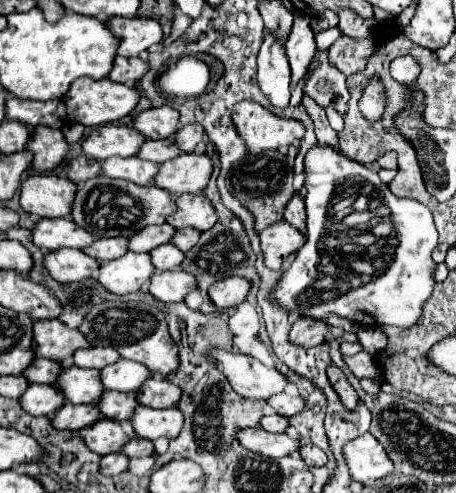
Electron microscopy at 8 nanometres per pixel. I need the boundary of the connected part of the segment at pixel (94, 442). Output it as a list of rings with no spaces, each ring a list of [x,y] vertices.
[[[101,418],[95,424],[79,430],[79,436],[91,452],[105,456],[105,454],[119,452],[123,444],[135,438],[135,432],[133,432],[131,422],[117,422],[117,420]]]

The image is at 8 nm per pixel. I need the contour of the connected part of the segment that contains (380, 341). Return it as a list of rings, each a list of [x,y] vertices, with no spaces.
[[[369,326],[369,328],[359,328],[357,330],[357,338],[359,338],[359,344],[365,352],[369,352],[371,356],[381,352],[381,348],[385,348],[385,334],[375,328],[375,326]]]

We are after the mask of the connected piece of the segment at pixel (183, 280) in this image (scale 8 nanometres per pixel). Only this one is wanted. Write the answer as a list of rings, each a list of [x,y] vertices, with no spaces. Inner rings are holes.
[[[175,268],[169,272],[153,272],[149,292],[159,302],[169,304],[169,302],[183,302],[185,294],[195,288],[197,284],[193,276],[189,276],[187,272],[181,272],[181,268]]]

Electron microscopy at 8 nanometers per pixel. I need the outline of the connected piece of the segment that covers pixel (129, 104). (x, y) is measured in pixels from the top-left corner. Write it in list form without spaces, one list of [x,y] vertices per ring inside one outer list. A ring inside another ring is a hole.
[[[87,76],[77,78],[65,96],[65,108],[67,108],[69,120],[79,122],[83,126],[99,126],[99,124],[121,120],[137,106],[137,102],[139,102],[139,92],[133,86],[117,84],[117,82],[111,82],[109,78],[91,80]]]

